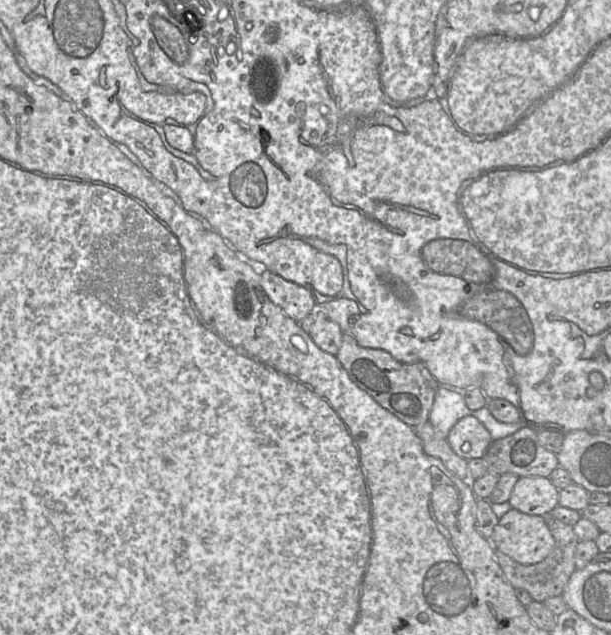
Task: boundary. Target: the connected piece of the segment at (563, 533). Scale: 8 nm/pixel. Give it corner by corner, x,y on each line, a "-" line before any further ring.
547,514
543,517
555,539
555,546
545,559
535,564
523,565
501,551
495,550
495,558
506,579
514,588
525,589
533,600
538,602
543,602
549,597
562,595
570,576
576,570
575,551
579,542
573,526
561,522
552,514

